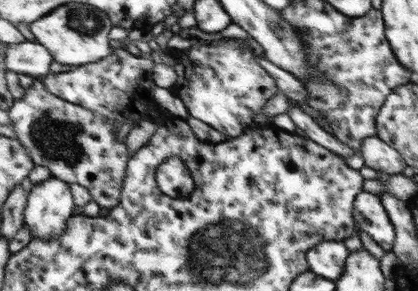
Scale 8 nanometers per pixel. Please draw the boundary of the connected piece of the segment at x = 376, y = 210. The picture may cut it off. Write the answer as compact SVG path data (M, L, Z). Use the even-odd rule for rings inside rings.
M361 192L355 199L356 230L364 231L382 250L391 250L394 229L379 196Z

